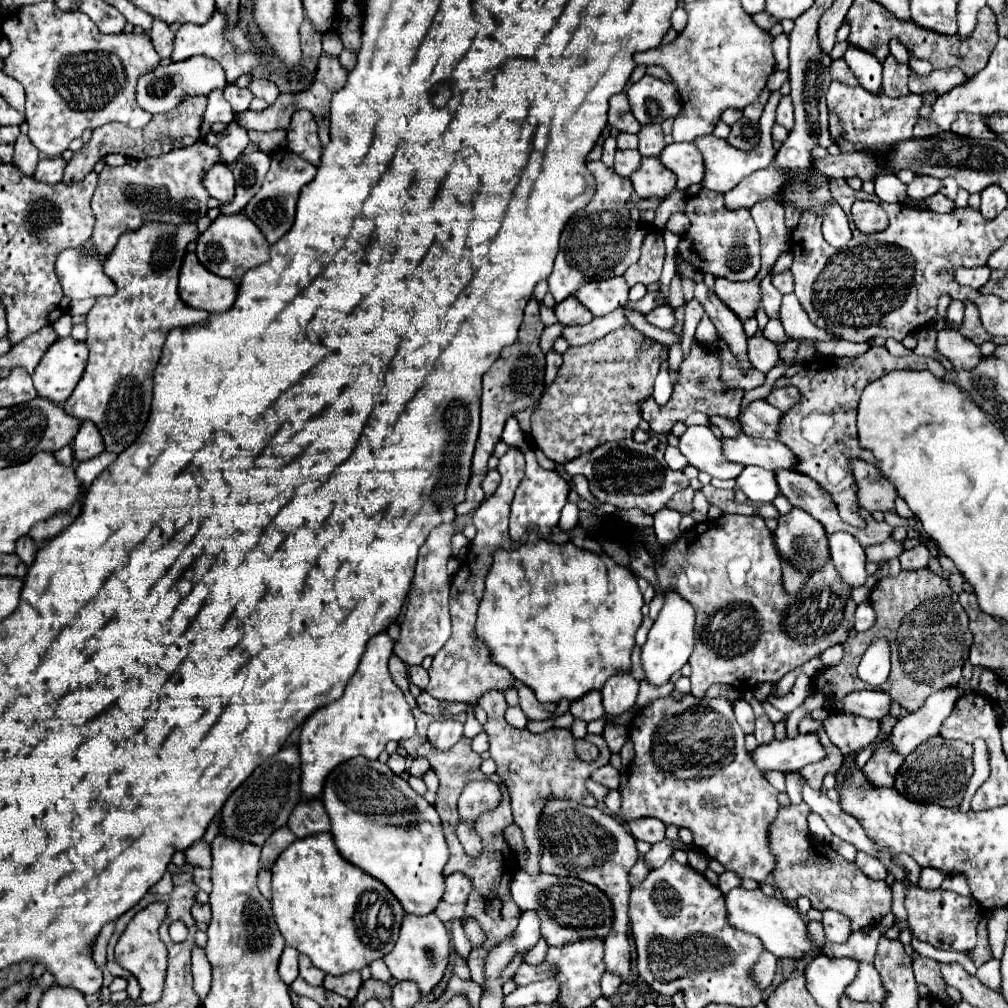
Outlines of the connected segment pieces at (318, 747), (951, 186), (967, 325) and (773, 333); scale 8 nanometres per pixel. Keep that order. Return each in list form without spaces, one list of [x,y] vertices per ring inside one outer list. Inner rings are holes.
[[[382,632],[370,638],[366,652],[360,660],[358,670],[346,684],[342,698],[316,710],[304,724],[300,734],[300,760],[302,760],[302,778],[300,778],[300,800],[308,796],[320,796],[324,780],[332,768],[350,760],[354,756],[364,756],[376,760],[390,740],[404,740],[414,734],[414,716],[402,694],[394,684],[388,672],[388,658],[392,654],[392,638]]]
[[[944,178],[944,180],[942,180],[942,188],[940,188],[940,192],[942,192],[944,196],[948,196],[950,200],[956,200],[958,190],[960,190],[960,186],[956,184],[956,180],[952,180],[952,178]]]
[[[966,302],[966,314],[964,314],[962,324],[946,322],[946,326],[952,328],[952,330],[958,330],[962,336],[966,336],[968,340],[972,340],[976,344],[982,344],[984,340],[988,340],[988,334],[984,332],[984,328],[980,324],[980,318],[978,318],[978,308],[970,302]]]
[[[770,320],[764,328],[764,336],[772,342],[778,342],[778,344],[786,344],[788,342],[788,336],[780,324],[780,320]]]

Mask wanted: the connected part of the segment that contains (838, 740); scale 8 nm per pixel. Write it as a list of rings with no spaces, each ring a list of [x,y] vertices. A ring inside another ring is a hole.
[[[848,712],[830,714],[822,724],[830,742],[838,746],[844,756],[870,746],[880,734],[880,722],[852,716]]]

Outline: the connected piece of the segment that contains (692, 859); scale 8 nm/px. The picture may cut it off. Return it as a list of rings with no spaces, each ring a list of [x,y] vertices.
[[[690,850],[690,852],[688,852],[688,862],[690,862],[690,866],[692,866],[698,874],[704,874],[704,872],[708,870],[708,856],[704,856],[704,852]]]

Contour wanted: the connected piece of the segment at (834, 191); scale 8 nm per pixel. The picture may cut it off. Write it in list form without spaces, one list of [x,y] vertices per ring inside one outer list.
[[[842,178],[840,180],[830,180],[828,188],[830,188],[830,194],[832,194],[832,200],[838,202],[846,214],[850,214],[850,206],[852,206],[852,202],[856,198],[858,200],[874,200],[874,202],[878,202],[878,198],[874,194],[866,194],[862,190],[858,190],[858,192],[852,190]]]

